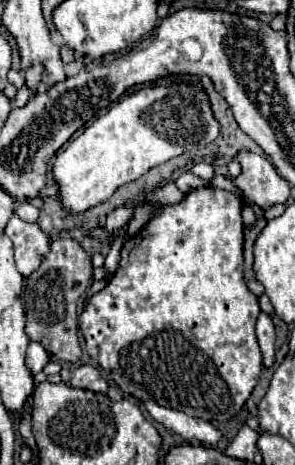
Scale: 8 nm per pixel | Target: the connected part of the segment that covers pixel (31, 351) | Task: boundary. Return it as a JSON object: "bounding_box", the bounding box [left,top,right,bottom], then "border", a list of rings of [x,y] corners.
{"bounding_box":[25,341,49,375],"border":[[[31,341],[29,343],[29,349],[27,349],[27,359],[25,359],[27,367],[31,369],[33,375],[37,375],[47,363],[49,363],[49,353],[43,349],[41,343],[35,343]]]}

